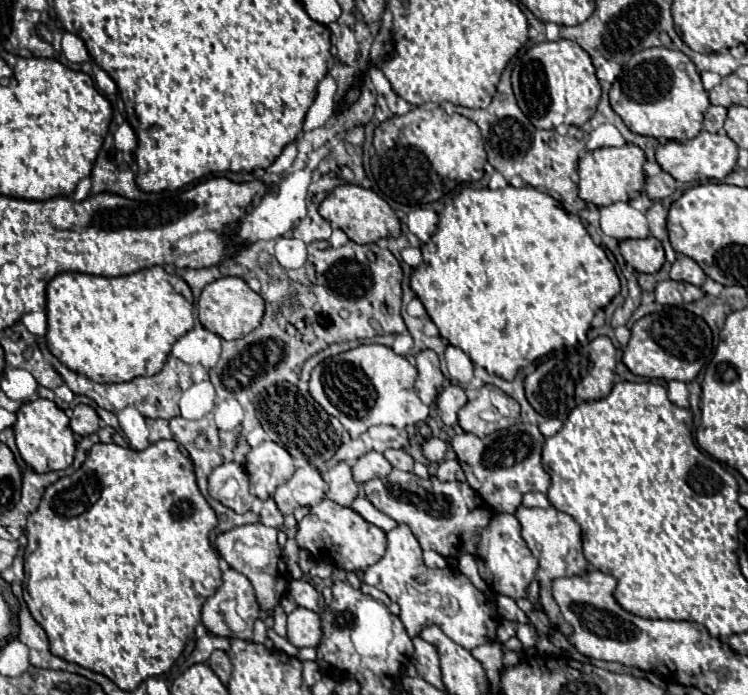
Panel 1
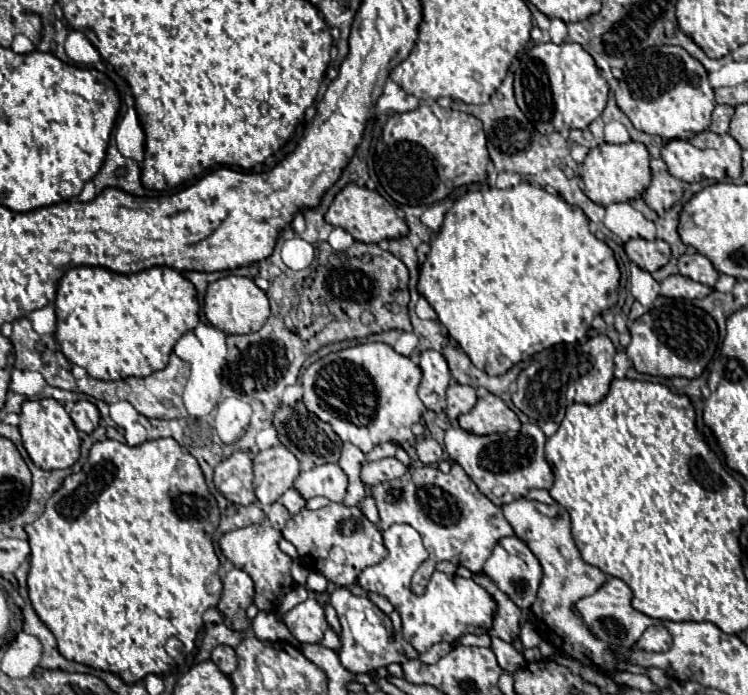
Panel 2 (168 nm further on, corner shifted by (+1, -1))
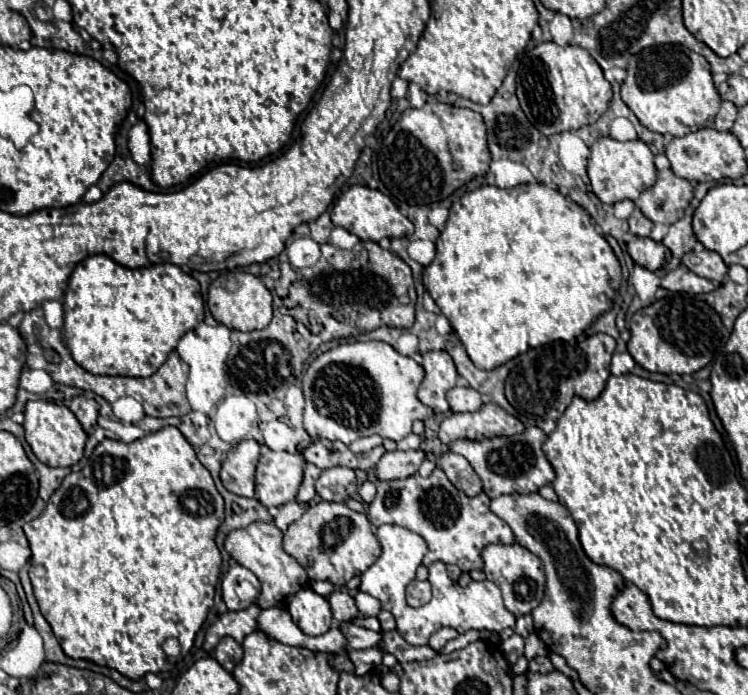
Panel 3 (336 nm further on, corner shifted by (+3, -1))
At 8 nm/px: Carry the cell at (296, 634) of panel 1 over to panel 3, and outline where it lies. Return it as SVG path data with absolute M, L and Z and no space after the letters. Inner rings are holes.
M311 587L299 591L299 595L291 599L287 609L293 621L299 625L299 629L305 631L307 635L323 635L329 631L333 623L333 615L327 599L317 595Z

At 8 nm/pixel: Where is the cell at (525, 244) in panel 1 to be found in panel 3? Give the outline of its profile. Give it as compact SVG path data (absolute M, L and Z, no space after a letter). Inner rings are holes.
M533 183L533 185L517 185L511 189L499 189L499 187L491 187L491 185L483 185L471 193L465 193L453 207L447 219L445 229L441 231L439 239L437 239L437 255L435 259L425 267L423 273L423 283L427 287L427 291L431 293L431 297L435 299L435 303L439 305L441 313L451 321L455 333L459 335L461 343L467 349L467 355L471 357L471 361L475 363L475 367L479 369L495 369L503 363L507 363L509 359L517 357L519 353L525 353L529 347L539 347L551 341L573 341L585 332L585 329L605 311L609 311L613 307L613 297L621 285L621 265L611 249L611 245L605 241L603 235L599 235L591 223L589 213L577 205L575 201L571 201L569 197L561 195L557 189L551 189L543 183Z

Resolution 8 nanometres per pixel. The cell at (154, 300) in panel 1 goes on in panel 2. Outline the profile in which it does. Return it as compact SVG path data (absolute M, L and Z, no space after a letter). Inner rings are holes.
M73 267L61 277L57 285L55 313L55 339L61 353L69 363L83 367L93 379L101 381L147 377L163 369L177 339L199 323L199 303L193 283L169 267L165 267L165 271L161 267L153 267L131 275L113 275L103 267Z

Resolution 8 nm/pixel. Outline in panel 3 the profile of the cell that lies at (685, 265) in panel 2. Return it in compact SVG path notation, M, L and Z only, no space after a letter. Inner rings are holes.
M705 247L697 249L697 251L689 251L683 257L683 265L687 269L691 269L693 273L697 273L701 277L707 277L707 279L711 279L715 283L725 281L727 271L729 271L729 267L721 259L721 255L711 251L711 249L705 249Z

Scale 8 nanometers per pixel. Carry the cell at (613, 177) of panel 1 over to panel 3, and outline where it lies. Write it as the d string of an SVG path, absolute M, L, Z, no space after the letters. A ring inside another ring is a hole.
M599 137L591 145L591 157L587 165L587 173L591 179L591 189L593 193L603 201L603 203L617 203L623 199L635 201L645 189L655 185L657 179L657 169L653 163L653 153L647 143L641 139L635 141L617 141L611 137Z

